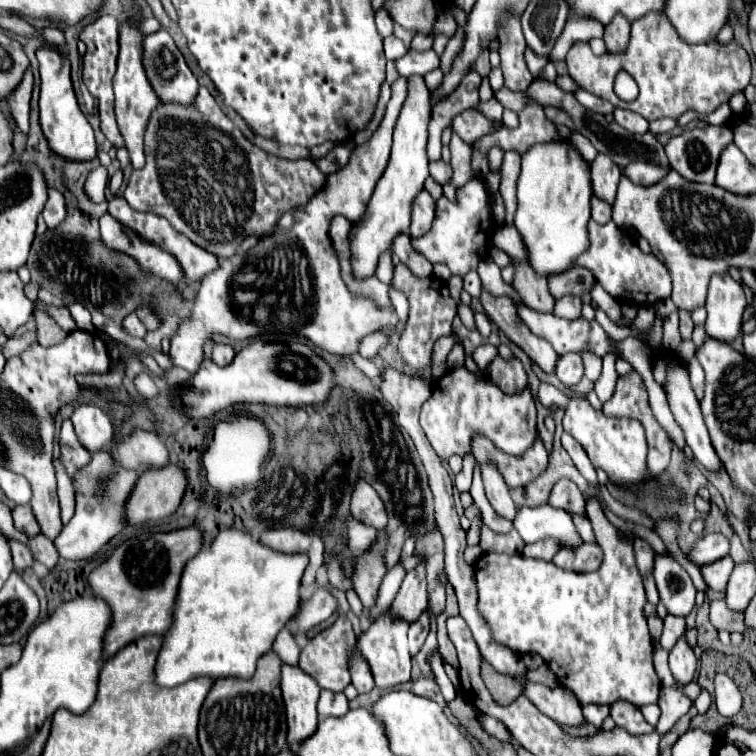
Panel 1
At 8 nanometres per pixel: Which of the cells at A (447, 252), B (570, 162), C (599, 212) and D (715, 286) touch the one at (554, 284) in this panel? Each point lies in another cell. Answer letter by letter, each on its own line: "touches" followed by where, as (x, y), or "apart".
A: apart
B: touches (560, 271)
C: apart
D: apart

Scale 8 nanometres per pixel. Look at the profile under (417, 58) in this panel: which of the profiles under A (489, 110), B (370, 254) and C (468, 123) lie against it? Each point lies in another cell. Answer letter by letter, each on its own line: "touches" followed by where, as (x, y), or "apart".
A: apart
B: touches (416, 74)
C: apart

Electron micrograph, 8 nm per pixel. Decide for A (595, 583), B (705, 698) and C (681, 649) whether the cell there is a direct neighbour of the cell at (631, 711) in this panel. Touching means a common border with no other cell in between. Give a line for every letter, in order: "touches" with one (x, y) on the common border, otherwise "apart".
A: touches (626, 701)
B: apart
C: apart

